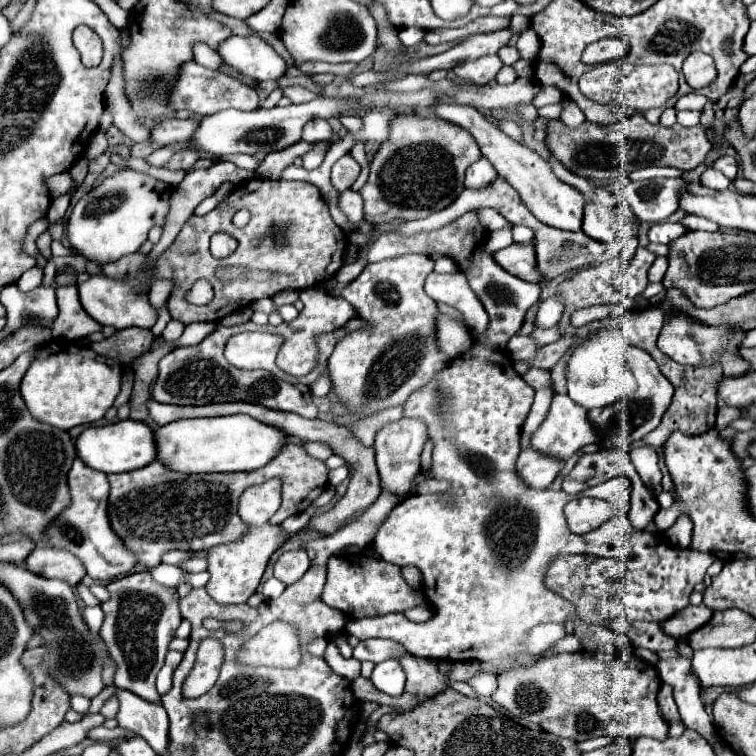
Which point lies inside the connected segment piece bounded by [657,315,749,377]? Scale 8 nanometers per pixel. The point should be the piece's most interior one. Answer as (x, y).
(686, 342)

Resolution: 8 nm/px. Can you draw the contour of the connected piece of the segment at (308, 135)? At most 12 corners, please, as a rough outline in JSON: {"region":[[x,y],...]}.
{"region":[[311,119],[303,127],[303,141],[317,143],[331,137],[325,119]]}

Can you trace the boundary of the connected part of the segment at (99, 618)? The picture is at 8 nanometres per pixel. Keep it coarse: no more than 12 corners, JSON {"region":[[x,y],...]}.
{"region":[[85,607],[83,617],[97,633],[103,623],[101,607]]}

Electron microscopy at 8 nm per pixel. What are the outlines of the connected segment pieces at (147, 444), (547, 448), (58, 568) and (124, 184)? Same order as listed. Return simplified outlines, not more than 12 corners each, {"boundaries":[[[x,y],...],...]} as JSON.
{"boundaries":[[[133,419],[89,427],[77,457],[103,473],[155,459],[153,431]],[[553,395],[531,439],[535,451],[567,461],[595,443],[587,409]],[[37,545],[25,567],[73,587],[85,575],[77,557]],[[121,169],[79,199],[73,249],[99,267],[163,225],[169,185]]]}

